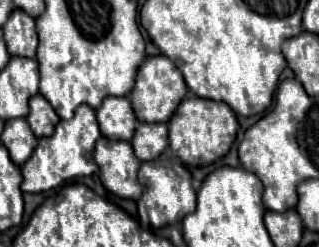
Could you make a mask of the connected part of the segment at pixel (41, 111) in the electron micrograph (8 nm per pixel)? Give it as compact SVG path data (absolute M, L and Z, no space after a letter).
M38 93L30 99L30 113L26 117L36 137L48 137L54 133L54 125L60 121L52 105Z

